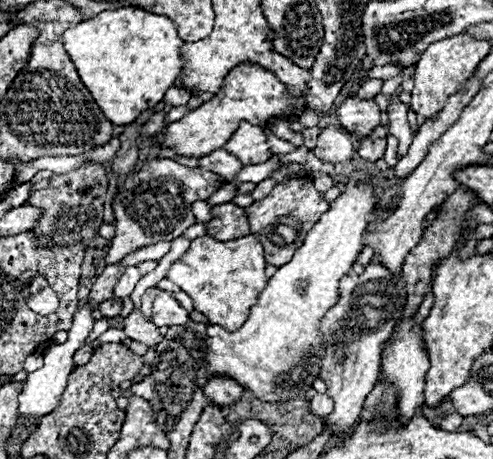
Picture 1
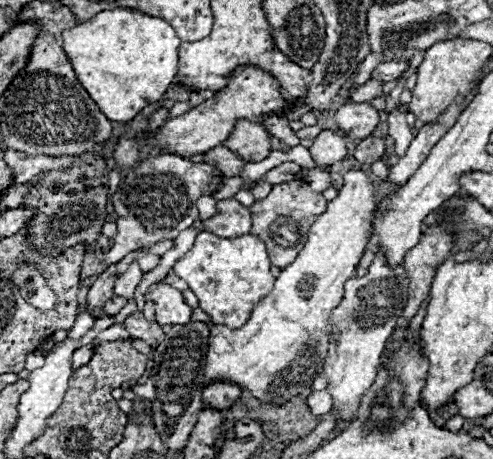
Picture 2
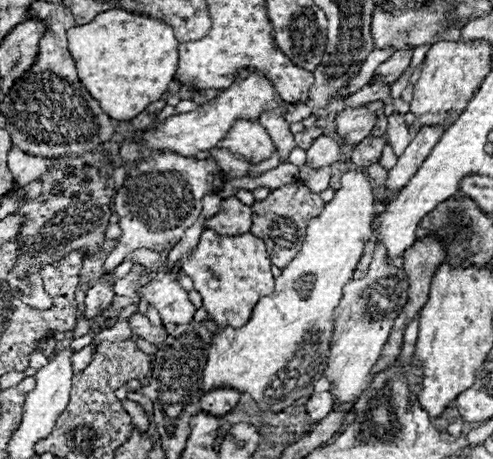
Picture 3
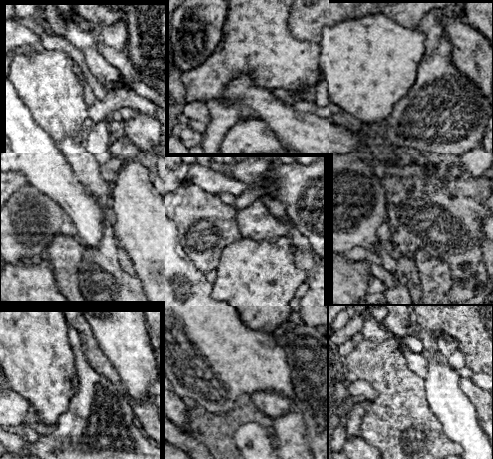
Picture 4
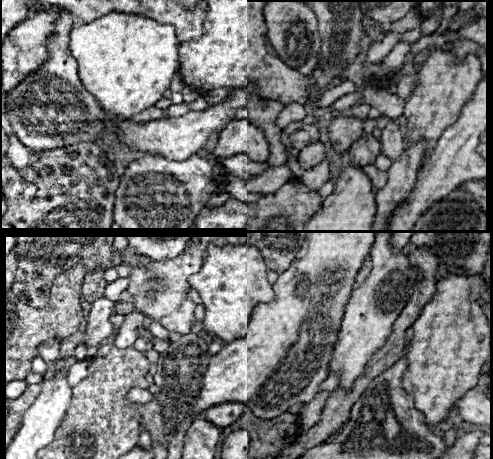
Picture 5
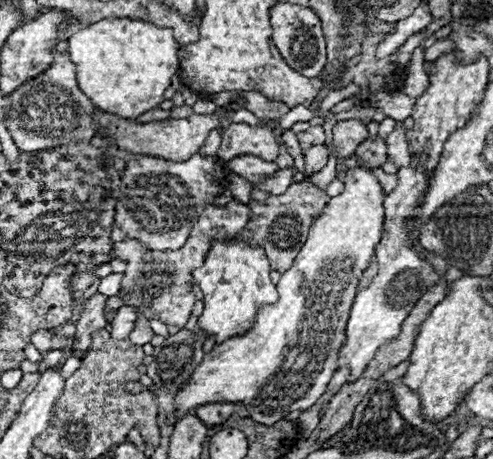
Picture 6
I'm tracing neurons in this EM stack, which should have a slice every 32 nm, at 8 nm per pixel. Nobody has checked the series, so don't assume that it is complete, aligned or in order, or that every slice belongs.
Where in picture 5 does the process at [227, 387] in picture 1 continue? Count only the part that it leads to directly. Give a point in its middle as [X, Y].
[225, 416]

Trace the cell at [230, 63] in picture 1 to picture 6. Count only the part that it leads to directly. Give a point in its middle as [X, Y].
[237, 51]

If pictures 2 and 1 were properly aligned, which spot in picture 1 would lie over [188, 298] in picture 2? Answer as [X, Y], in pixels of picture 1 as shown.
[184, 301]

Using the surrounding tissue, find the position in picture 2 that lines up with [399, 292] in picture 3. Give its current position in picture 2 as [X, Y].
[402, 290]

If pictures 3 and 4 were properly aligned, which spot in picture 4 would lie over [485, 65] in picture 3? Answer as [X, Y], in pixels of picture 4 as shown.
[15, 72]

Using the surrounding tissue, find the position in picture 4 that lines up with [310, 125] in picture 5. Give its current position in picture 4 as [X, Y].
[178, 124]

